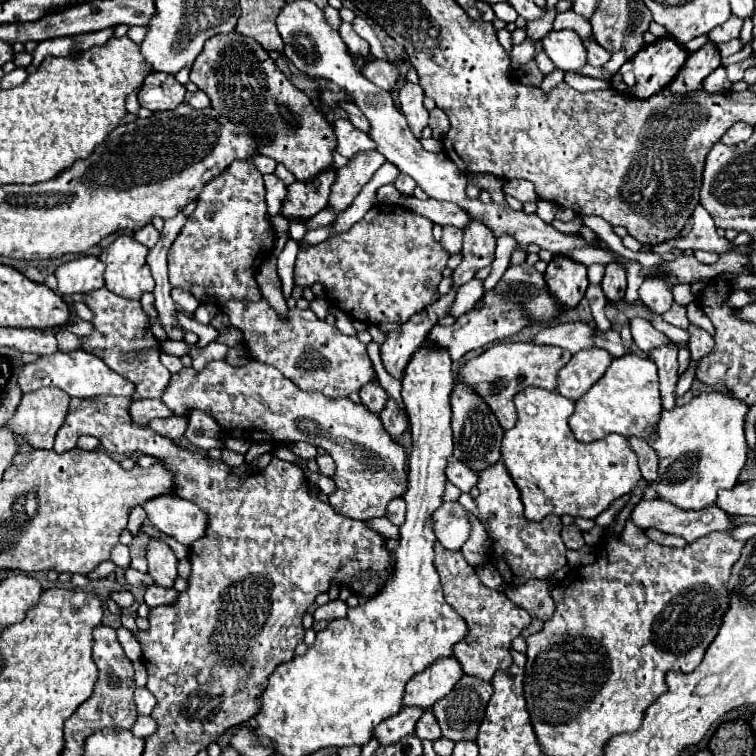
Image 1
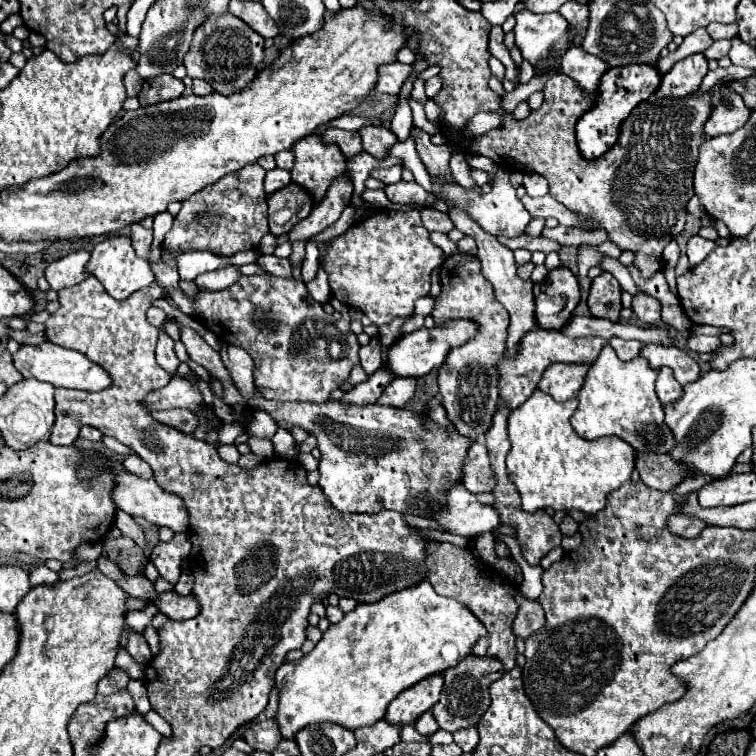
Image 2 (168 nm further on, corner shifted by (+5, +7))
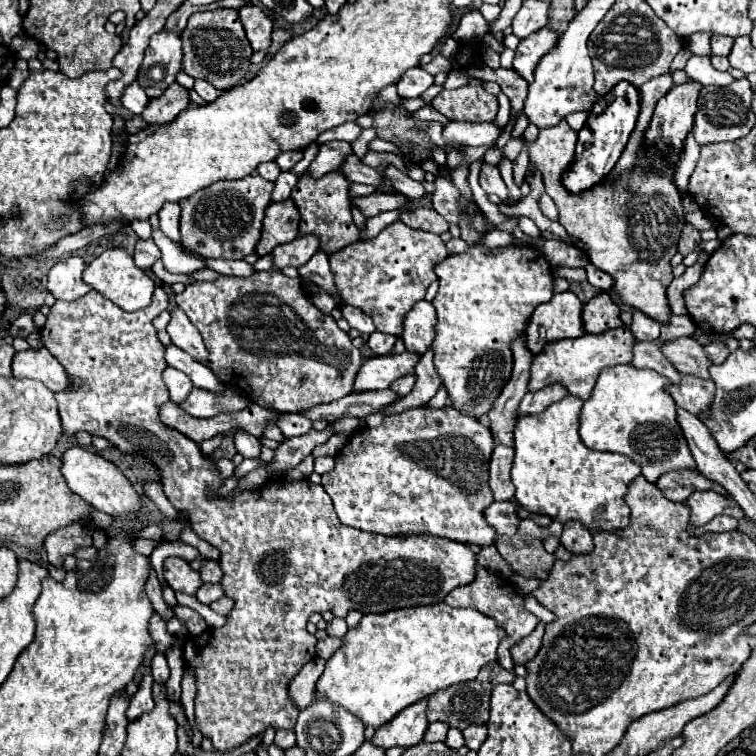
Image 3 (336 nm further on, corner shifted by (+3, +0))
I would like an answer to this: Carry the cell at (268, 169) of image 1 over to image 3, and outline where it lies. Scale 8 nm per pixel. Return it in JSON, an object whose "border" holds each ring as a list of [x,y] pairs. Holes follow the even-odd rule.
{"border":[[[276,162],[260,164],[260,166],[258,166],[258,174],[260,174],[262,178],[266,178],[266,180],[274,182],[274,180],[278,178],[278,174],[280,174],[280,168],[278,168],[278,164],[276,164]]]}

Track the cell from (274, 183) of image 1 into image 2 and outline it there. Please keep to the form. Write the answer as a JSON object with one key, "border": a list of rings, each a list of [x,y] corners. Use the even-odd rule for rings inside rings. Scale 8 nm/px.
{"border":[[[276,167],[276,169],[272,169],[272,171],[266,173],[264,189],[266,189],[266,193],[270,195],[270,193],[274,193],[274,191],[286,187],[288,183],[290,183],[290,173],[284,171],[284,169],[278,169],[278,167]]]}

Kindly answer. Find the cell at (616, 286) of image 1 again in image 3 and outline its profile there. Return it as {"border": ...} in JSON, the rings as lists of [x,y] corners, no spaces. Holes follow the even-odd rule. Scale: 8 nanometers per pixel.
{"border":[[[602,292],[594,296],[582,310],[582,326],[588,334],[602,334],[606,330],[622,326],[620,310],[612,302],[612,298]]]}

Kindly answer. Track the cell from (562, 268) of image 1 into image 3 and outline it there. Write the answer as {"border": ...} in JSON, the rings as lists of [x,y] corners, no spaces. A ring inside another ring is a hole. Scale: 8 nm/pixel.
{"border":[[[562,292],[556,294],[550,302],[540,304],[534,314],[532,320],[526,328],[526,348],[532,354],[540,354],[544,350],[544,344],[550,342],[558,342],[562,338],[578,338],[584,334],[582,328],[582,302],[578,300],[576,294],[572,292]],[[544,328],[546,336],[544,340],[540,340],[540,330]]]}

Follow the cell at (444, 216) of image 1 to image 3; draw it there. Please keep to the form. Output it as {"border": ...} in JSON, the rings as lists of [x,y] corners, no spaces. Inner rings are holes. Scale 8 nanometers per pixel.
{"border":[[[374,192],[370,196],[362,196],[362,198],[352,198],[352,204],[366,216],[372,218],[380,212],[388,212],[388,210],[396,210],[402,204],[406,204],[406,196],[402,194],[382,194],[382,192]]]}

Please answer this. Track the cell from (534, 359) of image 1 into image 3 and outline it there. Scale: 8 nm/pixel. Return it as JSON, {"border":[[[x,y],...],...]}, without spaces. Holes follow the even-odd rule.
{"border":[[[626,326],[614,328],[604,334],[584,334],[574,340],[560,340],[546,344],[544,352],[532,358],[532,376],[530,376],[530,392],[540,390],[548,384],[562,384],[572,396],[580,400],[588,400],[592,394],[592,388],[598,380],[598,374],[604,368],[618,366],[618,364],[630,364],[632,362],[632,348],[636,340],[632,332]]]}

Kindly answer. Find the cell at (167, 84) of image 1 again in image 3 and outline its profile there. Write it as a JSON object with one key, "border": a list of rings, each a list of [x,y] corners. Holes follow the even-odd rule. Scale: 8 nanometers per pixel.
{"border":[[[172,84],[158,100],[150,100],[142,118],[148,124],[170,124],[190,104],[190,94],[180,84]]]}

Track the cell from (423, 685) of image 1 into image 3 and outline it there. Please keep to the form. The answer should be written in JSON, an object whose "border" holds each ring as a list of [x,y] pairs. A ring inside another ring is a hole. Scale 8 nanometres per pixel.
{"border":[[[422,700],[422,704],[412,704],[410,708],[404,708],[402,716],[396,716],[394,720],[390,720],[390,724],[384,724],[382,728],[374,730],[370,742],[384,750],[394,746],[412,748],[422,742],[426,728],[426,700]]]}

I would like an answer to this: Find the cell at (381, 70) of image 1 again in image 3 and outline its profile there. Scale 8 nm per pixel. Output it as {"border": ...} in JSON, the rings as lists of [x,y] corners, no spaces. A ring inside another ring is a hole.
{"border":[[[416,66],[416,68],[410,68],[410,70],[400,78],[400,82],[396,84],[396,88],[398,88],[398,94],[400,94],[402,98],[418,98],[418,96],[422,96],[432,84],[434,84],[434,76]]]}

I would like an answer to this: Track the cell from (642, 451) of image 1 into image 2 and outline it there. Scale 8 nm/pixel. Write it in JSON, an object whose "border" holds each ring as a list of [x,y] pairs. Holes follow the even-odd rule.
{"border":[[[640,453],[636,457],[636,469],[644,485],[660,491],[668,491],[682,481],[680,465],[666,453]]]}

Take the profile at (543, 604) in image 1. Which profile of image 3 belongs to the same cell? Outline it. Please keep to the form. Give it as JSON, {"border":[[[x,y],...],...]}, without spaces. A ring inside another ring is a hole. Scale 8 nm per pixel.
{"border":[[[538,624],[538,628],[530,636],[526,636],[526,640],[514,644],[510,648],[514,664],[522,664],[522,666],[528,664],[538,654],[538,650],[542,646],[542,636],[544,636],[544,628],[542,628],[542,624]]]}

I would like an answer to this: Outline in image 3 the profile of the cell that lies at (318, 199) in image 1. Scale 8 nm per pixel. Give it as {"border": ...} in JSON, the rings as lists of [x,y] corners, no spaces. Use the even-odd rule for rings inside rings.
{"border":[[[292,200],[286,202],[272,202],[266,208],[266,218],[262,224],[262,236],[256,244],[256,254],[264,256],[270,254],[272,248],[278,244],[286,244],[298,236],[298,210],[294,208]]]}

